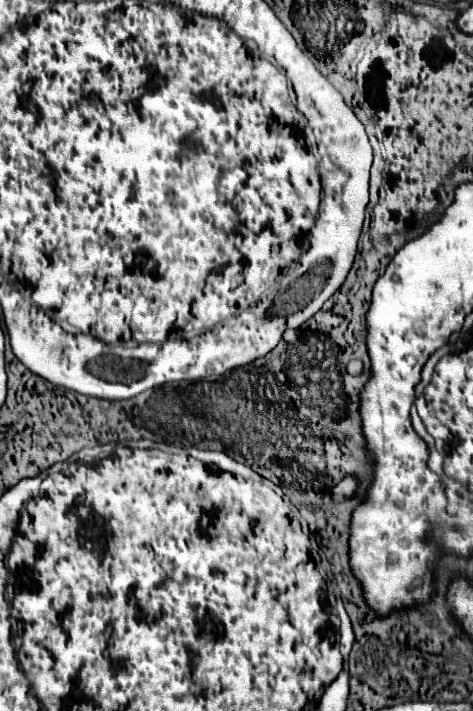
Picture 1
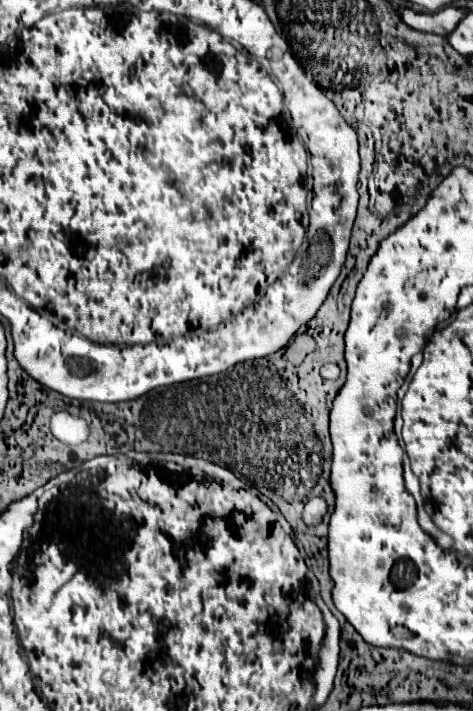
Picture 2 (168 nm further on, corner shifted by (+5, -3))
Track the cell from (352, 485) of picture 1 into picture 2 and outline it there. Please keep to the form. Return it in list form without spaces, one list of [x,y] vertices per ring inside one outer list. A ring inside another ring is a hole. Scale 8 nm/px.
[[[312,498],[306,506],[304,506],[304,512],[302,512],[302,522],[308,524],[308,526],[316,526],[322,516],[326,514],[326,502],[322,498]]]

